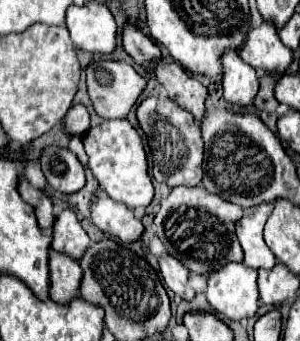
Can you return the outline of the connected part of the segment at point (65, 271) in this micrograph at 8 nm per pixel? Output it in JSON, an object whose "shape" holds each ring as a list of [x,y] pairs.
{"shape":[[[48,251],[48,269],[50,269],[50,299],[56,303],[68,303],[78,295],[82,281],[80,263],[60,251]]]}

